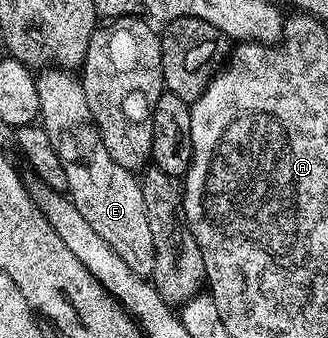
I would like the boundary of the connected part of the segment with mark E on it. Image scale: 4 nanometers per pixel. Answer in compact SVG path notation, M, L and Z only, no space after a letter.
M47 67L35 78L35 86L39 92L39 117L45 132L49 135L49 143L57 151L61 159L61 167L65 167L67 180L66 192L69 194L77 210L85 217L86 222L97 231L101 238L113 249L121 260L137 275L150 278L155 272L155 248L153 247L153 231L149 223L149 215L145 207L145 199L141 195L139 177L121 163L113 159L105 149L100 129L95 125L89 111L89 103L85 103L85 91L82 80L72 70L58 67Z

